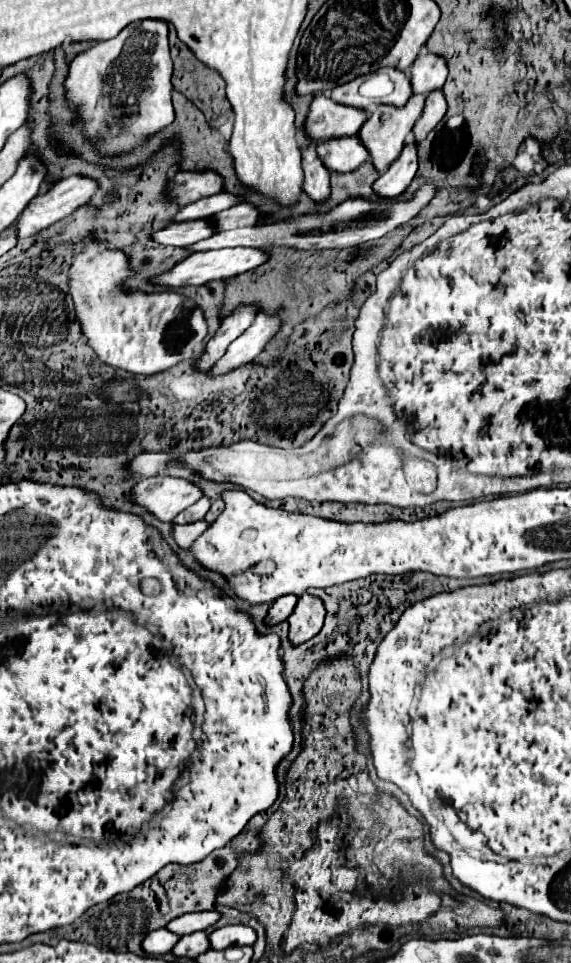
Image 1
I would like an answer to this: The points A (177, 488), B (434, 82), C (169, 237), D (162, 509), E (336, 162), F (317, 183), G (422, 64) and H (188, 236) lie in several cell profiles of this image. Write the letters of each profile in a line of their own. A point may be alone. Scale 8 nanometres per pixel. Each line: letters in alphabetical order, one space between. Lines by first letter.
A D
B G
C H
E
F

